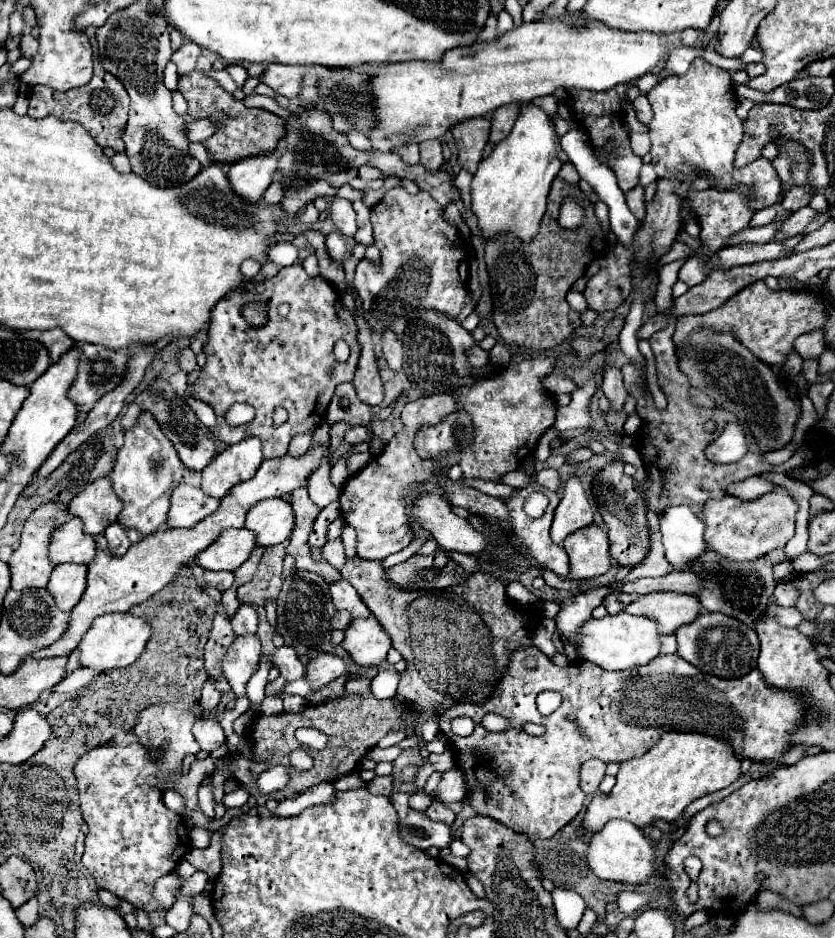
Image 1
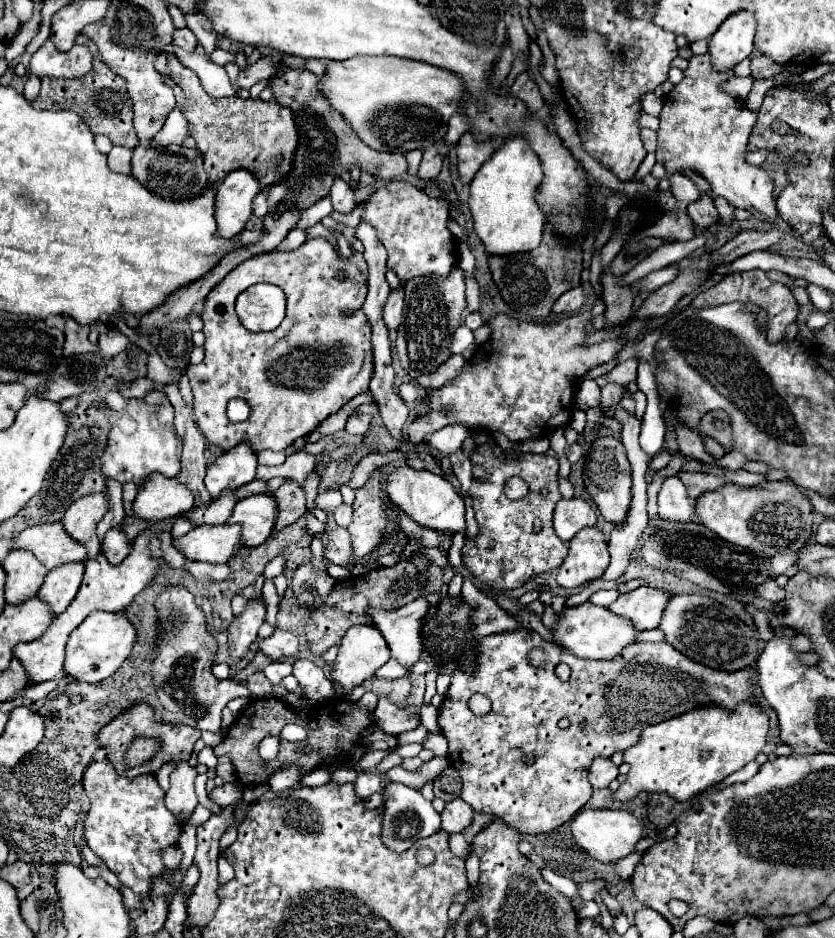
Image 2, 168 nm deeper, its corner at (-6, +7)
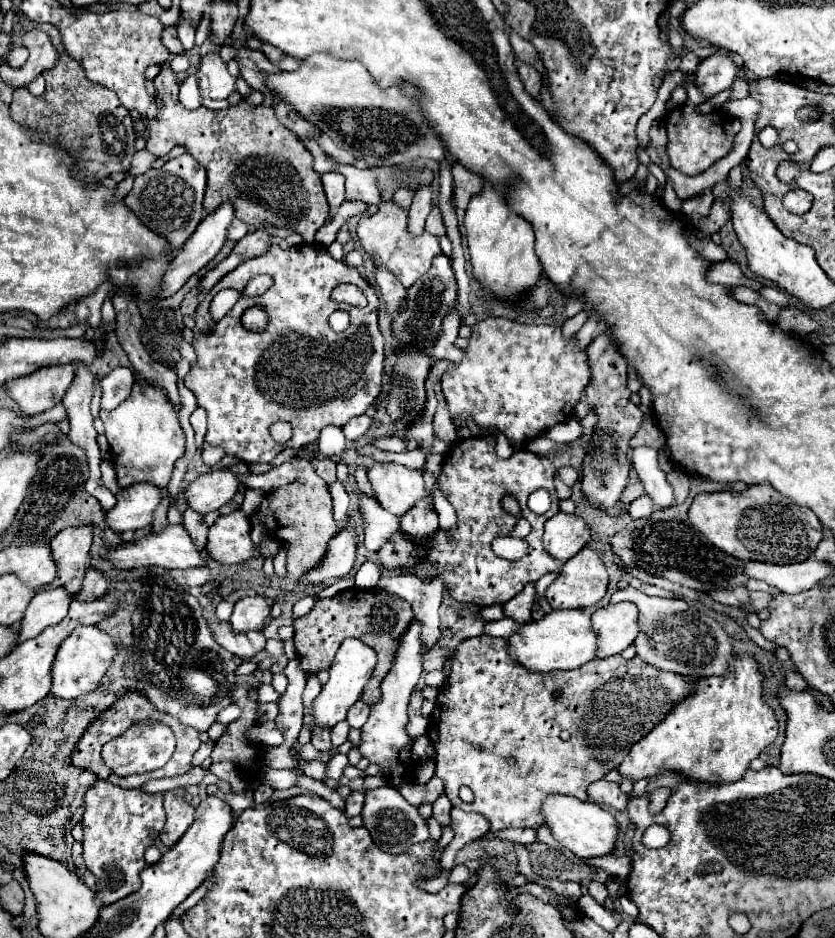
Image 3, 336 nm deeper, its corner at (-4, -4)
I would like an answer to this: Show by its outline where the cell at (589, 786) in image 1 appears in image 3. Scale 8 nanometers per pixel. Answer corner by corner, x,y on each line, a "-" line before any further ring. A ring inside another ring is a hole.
595,781
589,789
587,789
589,797
597,803
603,803
603,805
609,805
613,807
615,811
621,811
625,813
627,811
627,803
629,803
629,795
623,793
619,789
617,783
607,783
607,781

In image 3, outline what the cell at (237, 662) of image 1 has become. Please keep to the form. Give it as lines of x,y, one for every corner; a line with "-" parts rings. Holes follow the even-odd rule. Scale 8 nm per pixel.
261,595
253,597
243,597
235,603
233,613
231,613
231,625
235,631
245,633
245,631
259,631
269,617
269,605
267,599

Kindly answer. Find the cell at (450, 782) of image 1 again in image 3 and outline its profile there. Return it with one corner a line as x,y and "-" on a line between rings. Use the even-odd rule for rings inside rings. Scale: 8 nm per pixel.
441,795
441,797
433,803
433,817
437,819
437,823
439,823
441,827
451,825
449,811
451,811
451,801
447,799
447,795

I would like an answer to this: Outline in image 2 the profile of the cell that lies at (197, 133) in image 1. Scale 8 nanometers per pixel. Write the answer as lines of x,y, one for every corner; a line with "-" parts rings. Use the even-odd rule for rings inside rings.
175,108
169,116
161,132
155,136
155,144
159,146
169,146
169,144
183,144
183,140
189,136
189,124
187,118

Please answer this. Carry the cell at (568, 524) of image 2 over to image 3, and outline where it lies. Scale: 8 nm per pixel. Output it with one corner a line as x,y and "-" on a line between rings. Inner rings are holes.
559,511
555,517
551,517
545,523
543,547
557,561
565,563
585,547
585,543
589,541
589,535
591,531
581,517
565,515

